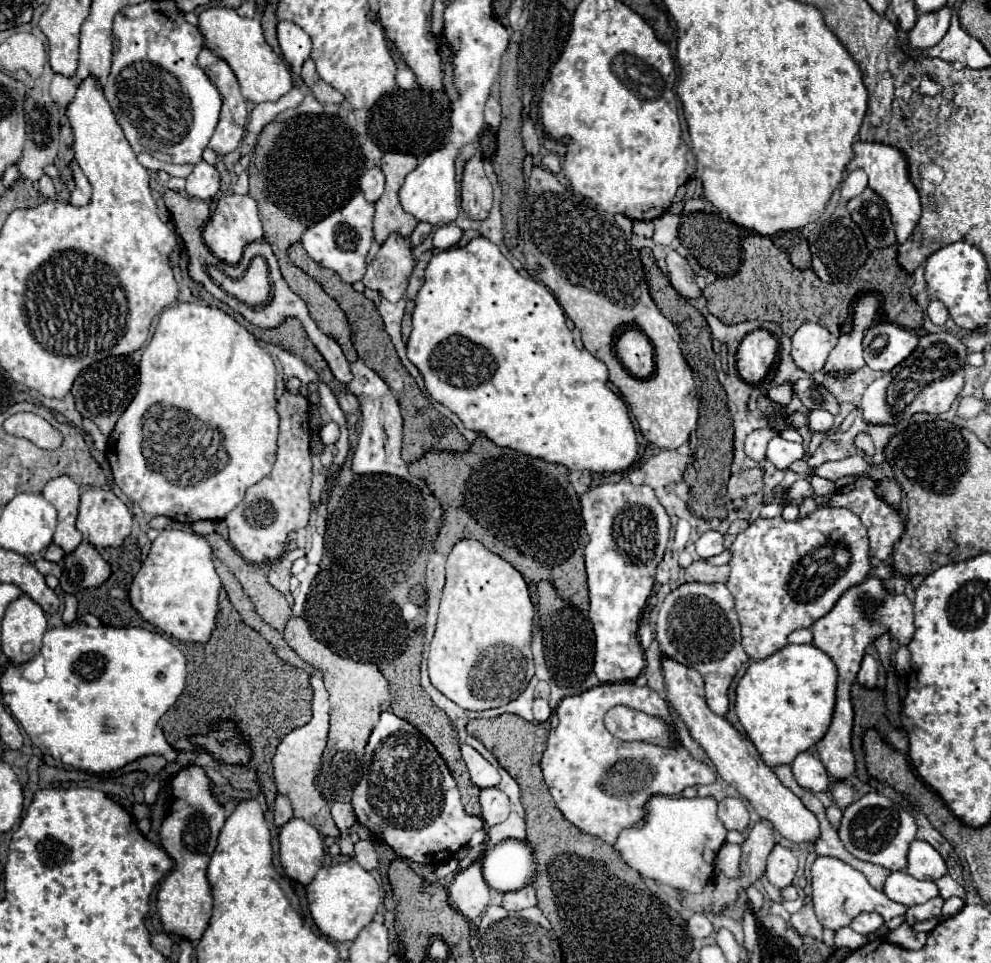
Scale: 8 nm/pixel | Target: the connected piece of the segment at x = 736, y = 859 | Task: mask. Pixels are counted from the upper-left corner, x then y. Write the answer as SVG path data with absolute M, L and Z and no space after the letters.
M725 844L715 860L719 872L727 878L741 878L741 846L739 844Z

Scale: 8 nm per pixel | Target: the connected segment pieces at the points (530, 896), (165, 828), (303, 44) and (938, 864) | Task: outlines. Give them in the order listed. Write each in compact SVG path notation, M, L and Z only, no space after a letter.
M525 886L523 890L507 892L503 896L503 908L509 910L509 912L517 912L517 910L523 910L523 908L531 908L535 904L537 904L537 898L535 898L533 886Z
M199 766L183 768L171 782L173 802L161 824L161 846L173 858L175 866L161 882L157 892L157 910L165 932L177 934L191 942L199 942L209 926L213 898L207 882L207 864L215 850L219 830L225 822L223 808L213 800L209 778Z
M279 22L277 38L285 62L295 70L301 68L311 54L311 38L307 36L307 32L293 22Z
M913 840L907 856L907 872L917 880L937 880L945 874L945 860L941 854L923 840Z

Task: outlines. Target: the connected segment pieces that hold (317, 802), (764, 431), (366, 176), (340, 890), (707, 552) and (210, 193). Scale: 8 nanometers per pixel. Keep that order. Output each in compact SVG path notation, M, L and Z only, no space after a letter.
M311 676L310 685L313 691L312 699L312 718L309 723L301 728L291 730L281 744L277 746L277 752L273 756L273 774L275 774L275 784L277 784L277 792L281 796L285 796L295 812L295 818L305 820L307 824L311 824L315 830L319 830L321 836L331 836L337 838L339 830L329 814L329 804L323 800L323 796L317 792L313 780L319 772L319 764L321 764L321 754L323 748L327 744L327 730L329 730L329 696L327 690L323 686L321 676Z
M761 428L761 430L755 430L751 432L747 438L745 438L745 454L755 460L755 462L761 462L765 460L765 452L767 452L767 444L769 440L775 436L775 430L771 428Z
M373 166L373 168L365 170L359 188L363 190L363 194L365 194L365 198L369 202L379 200L383 190L385 190L385 174L383 174L383 170L379 166Z
M355 860L321 868L315 880L305 890L307 890L307 900L309 900L309 912L319 932L339 942L355 940L357 934L373 920L375 910L381 902L379 886L375 878L367 870L363 870Z
M715 530L711 532L705 532L697 542L695 542L695 548L697 548L697 554L701 558L709 558L709 556L717 556L721 554L725 548L723 548L723 536Z
M201 160L199 164L195 164L195 170L187 176L185 192L199 200L211 200L219 192L219 186L221 186L221 178L217 168Z

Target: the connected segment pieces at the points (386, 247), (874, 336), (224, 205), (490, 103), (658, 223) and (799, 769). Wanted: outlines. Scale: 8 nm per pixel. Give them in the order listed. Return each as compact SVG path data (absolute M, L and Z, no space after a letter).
M391 234L391 238L387 238L377 256L369 262L363 284L371 290L377 290L385 300L397 302L405 294L413 266L415 262L409 240Z
M877 322L863 338L865 362L871 370L891 372L917 348L917 344L919 338L911 330L889 322Z
M239 194L221 196L215 204L211 220L203 228L203 240L217 258L225 260L227 264L237 264L243 254L243 248L249 242L263 240L263 226L257 214L257 202L251 196L239 196Z
M493 96L487 100L487 106L485 106L485 122L493 128L497 128L501 122L501 106L499 106L499 100Z
M665 212L661 218L655 220L655 234L653 234L653 240L655 240L657 244L669 246L669 244L677 238L679 224L681 224L681 216L671 214L671 212Z
M801 752L793 764L793 774L799 782L799 786L811 790L811 792L825 792L829 788L829 774L821 760L811 752Z

